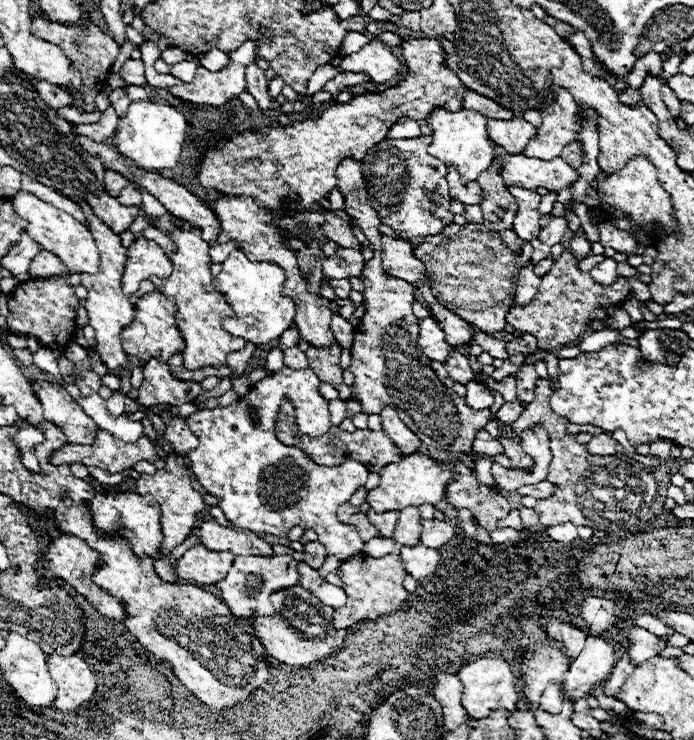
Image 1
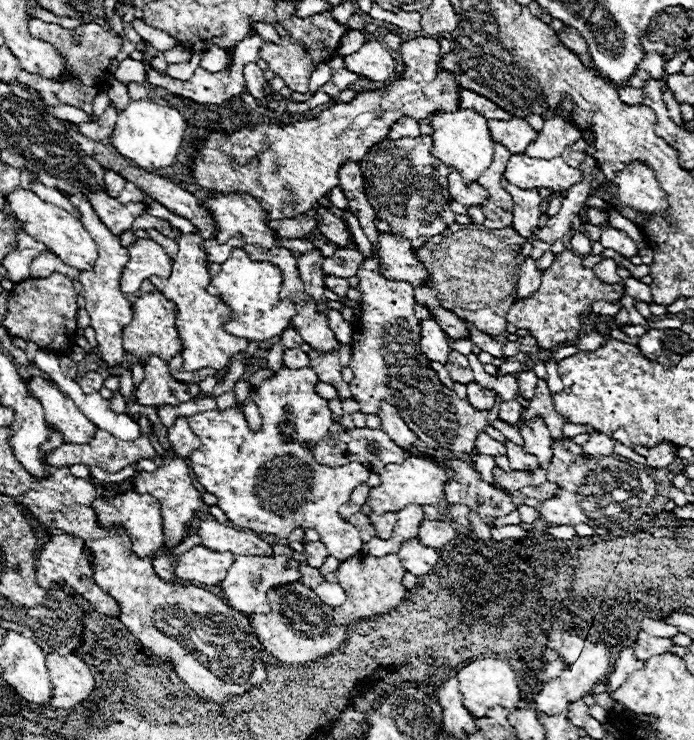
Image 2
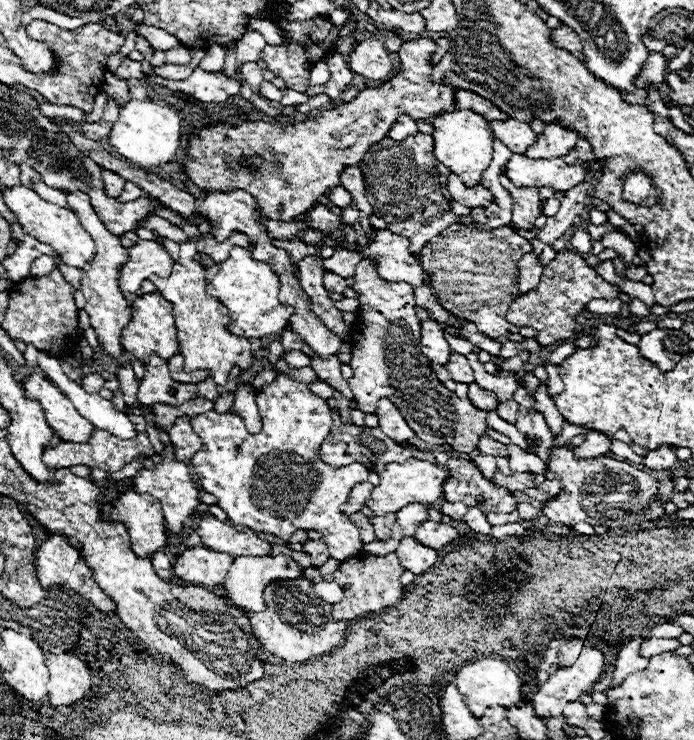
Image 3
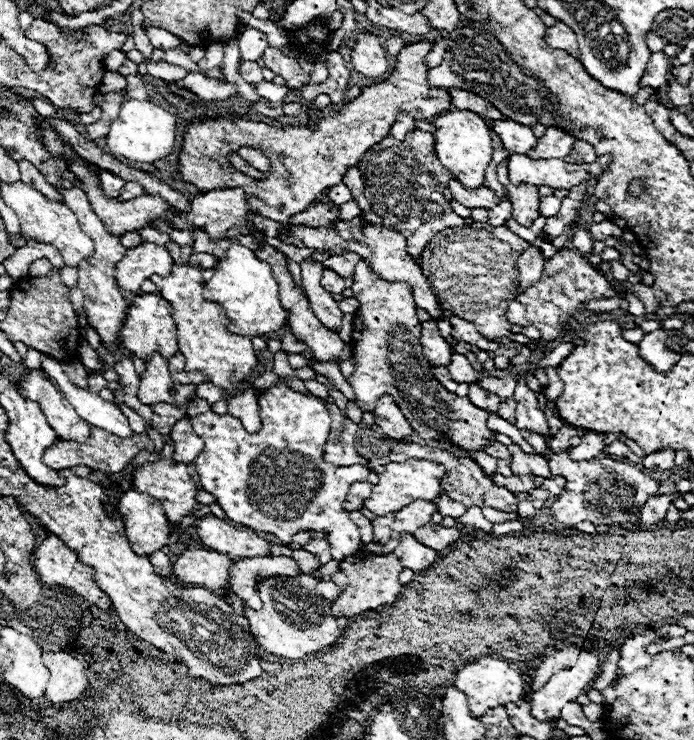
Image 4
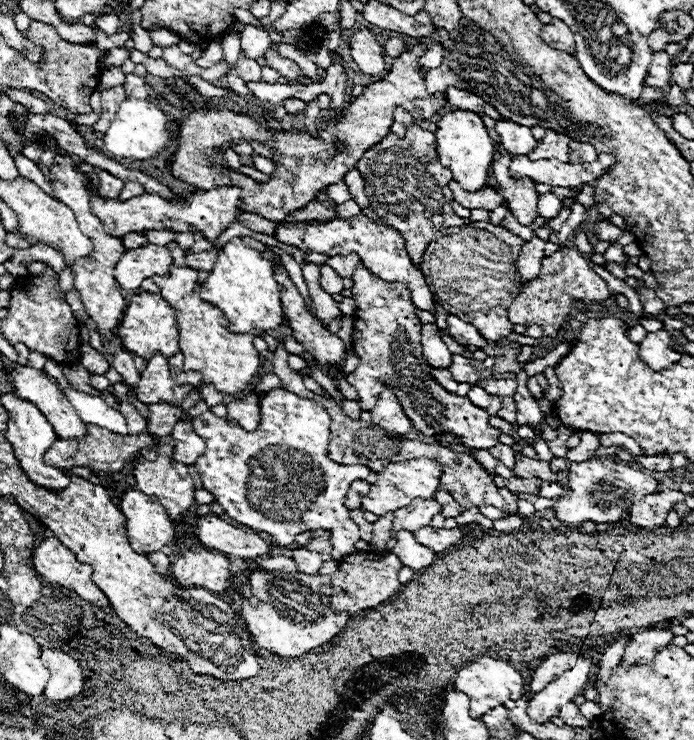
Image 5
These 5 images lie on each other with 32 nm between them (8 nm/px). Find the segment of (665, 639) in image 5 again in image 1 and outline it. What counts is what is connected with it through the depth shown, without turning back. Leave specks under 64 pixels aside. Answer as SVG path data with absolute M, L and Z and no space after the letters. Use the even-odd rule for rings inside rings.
M624 650L624 652L620 654L618 662L614 664L612 674L608 676L608 680L606 680L606 684L604 684L604 694L606 694L606 696L614 696L614 694L620 690L620 686L626 682L626 678L636 670L636 666L638 666L638 664L632 664L628 650Z

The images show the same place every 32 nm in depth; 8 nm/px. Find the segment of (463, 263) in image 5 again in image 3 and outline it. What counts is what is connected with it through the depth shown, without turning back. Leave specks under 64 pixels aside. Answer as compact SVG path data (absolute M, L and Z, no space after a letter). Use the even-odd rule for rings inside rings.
M456 224L434 236L420 252L418 260L422 266L430 266L428 276L440 306L462 320L472 320L488 338L508 336L506 310L510 302L518 298L518 258L530 252L528 240L520 238L510 228L500 228L500 240L484 228L470 224Z

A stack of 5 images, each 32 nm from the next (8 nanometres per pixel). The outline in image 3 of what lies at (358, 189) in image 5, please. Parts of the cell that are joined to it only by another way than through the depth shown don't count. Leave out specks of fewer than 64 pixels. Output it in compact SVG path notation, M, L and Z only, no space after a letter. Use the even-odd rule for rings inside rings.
M356 164L344 168L344 172L342 172L342 176L340 176L340 182L342 182L342 186L352 194L352 202L354 202L356 208L360 210L360 224L362 224L362 228L368 232L368 230L370 230L368 214L372 214L374 210L372 210L370 202L368 202L366 196L364 196L364 178L362 178L360 168L358 168Z

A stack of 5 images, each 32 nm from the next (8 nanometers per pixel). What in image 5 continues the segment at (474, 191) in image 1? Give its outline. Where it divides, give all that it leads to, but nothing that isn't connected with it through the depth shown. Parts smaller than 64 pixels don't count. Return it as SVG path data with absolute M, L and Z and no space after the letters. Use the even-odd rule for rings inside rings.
M452 180L452 184L448 184L452 194L454 194L454 200L466 208L482 208L482 210L488 210L492 212L494 208L502 206L506 202L506 198L502 194L498 194L496 190L492 188L482 188L480 192L464 192L460 188L460 184L456 184L456 180Z

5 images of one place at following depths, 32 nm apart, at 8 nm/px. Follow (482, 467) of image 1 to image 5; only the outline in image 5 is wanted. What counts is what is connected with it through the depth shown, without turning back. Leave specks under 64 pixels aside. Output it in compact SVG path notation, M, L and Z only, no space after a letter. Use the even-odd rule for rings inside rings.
M476 450L476 460L480 460L480 464L484 464L488 468L488 472L494 472L498 460L488 452L488 450Z

